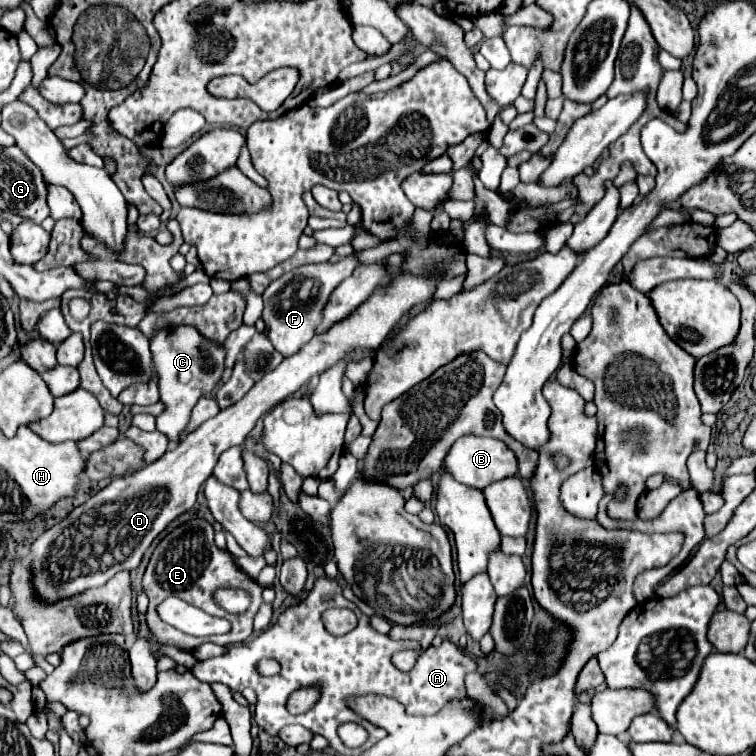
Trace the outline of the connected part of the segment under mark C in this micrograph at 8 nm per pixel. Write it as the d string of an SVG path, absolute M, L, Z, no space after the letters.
M174 326L166 332L164 330L156 332L152 342L150 342L150 350L152 350L152 360L154 360L154 366L158 370L158 378L160 378L158 380L160 402L164 404L164 412L156 418L156 428L164 436L168 436L168 440L180 440L180 436L186 432L192 408L198 402L198 398L212 392L214 386L220 382L220 376L224 372L224 350L222 350L222 346L208 344L208 340L204 336L200 336L198 330L192 326Z

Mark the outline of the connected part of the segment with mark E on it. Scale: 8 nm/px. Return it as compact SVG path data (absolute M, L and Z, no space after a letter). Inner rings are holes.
M192 518L184 524L180 524L178 528L174 528L170 534L166 534L160 540L160 544L154 548L152 558L150 558L150 562L146 566L146 572L144 572L144 578L142 578L142 590L148 594L148 600L150 600L150 606L148 606L148 612L146 612L146 624L150 628L152 640L158 642L158 644L176 646L178 650L184 650L184 652L194 652L204 642L242 644L244 640L248 640L252 636L252 620L254 620L254 616L256 616L256 612L262 604L262 590L264 588L254 578L250 578L248 574L244 574L240 570L240 566L236 564L236 558L228 550L222 550L214 544L214 528L208 520ZM218 586L236 586L236 588L242 588L242 590L250 592L252 594L252 604L250 604L248 612L236 616L236 614L228 614L222 608L218 608L212 602L212 592ZM166 596L176 596L176 598L180 598L180 600L184 600L192 606L198 606L206 614L230 620L230 624L232 624L230 632L224 634L224 636L206 636L206 638L196 638L196 636L182 634L174 626L162 622L156 614L156 606Z

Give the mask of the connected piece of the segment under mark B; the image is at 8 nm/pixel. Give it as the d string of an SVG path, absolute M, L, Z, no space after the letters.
M484 436L458 438L452 444L448 456L444 458L444 466L458 482L472 486L472 488L480 488L480 490L486 488L488 484L492 484L494 480L500 480L504 476L514 476L518 472L514 452L508 446L504 446L504 442L500 442L496 438L484 438Z

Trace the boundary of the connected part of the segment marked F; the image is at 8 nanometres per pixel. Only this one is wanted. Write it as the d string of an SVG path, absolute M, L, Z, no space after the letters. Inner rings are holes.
M356 252L342 258L336 264L334 262L306 264L306 266L300 266L300 268L288 272L280 280L274 280L266 288L262 320L266 324L264 332L270 338L276 352L280 352L282 356L292 356L294 352L298 352L304 346L304 342L312 340L312 336L316 334L316 324L320 324L320 312L324 312L324 304L328 302L328 296L334 292L334 288L342 280L346 280L354 272L354 268L358 264L360 262L356 258ZM298 292L316 292L316 302L312 298L300 298Z

